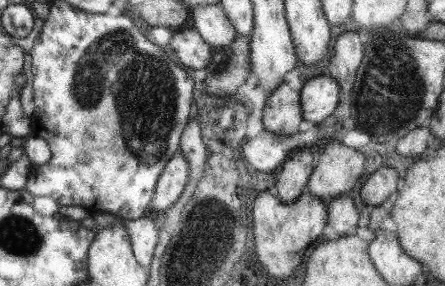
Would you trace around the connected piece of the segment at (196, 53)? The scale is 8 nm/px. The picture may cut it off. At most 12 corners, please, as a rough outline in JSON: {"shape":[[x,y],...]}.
{"shape":[[193,28],[174,32],[169,50],[188,70],[204,69],[212,47]]}

